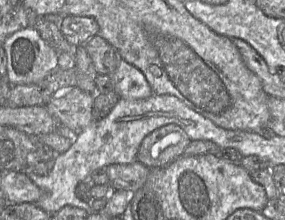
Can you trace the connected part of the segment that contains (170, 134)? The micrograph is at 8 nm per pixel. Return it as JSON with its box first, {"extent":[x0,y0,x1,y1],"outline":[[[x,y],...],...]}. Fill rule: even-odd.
{"extent":[136,126,191,169],"outline":[[[162,126],[144,138],[136,161],[150,169],[165,167],[181,157],[190,142],[191,139],[180,126]]]}

